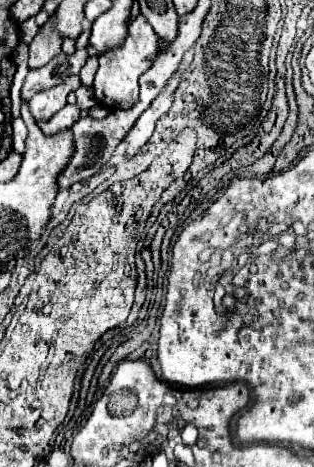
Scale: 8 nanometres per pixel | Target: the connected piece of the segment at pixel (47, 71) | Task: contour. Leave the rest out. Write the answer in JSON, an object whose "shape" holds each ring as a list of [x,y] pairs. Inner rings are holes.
{"shape":[[[77,50],[71,58],[65,56],[65,54],[59,54],[57,58],[53,58],[43,68],[29,70],[29,74],[25,78],[25,84],[21,88],[21,98],[29,100],[35,92],[61,84],[69,74],[79,74],[79,70],[83,68],[87,56],[89,56],[87,50]]]}

